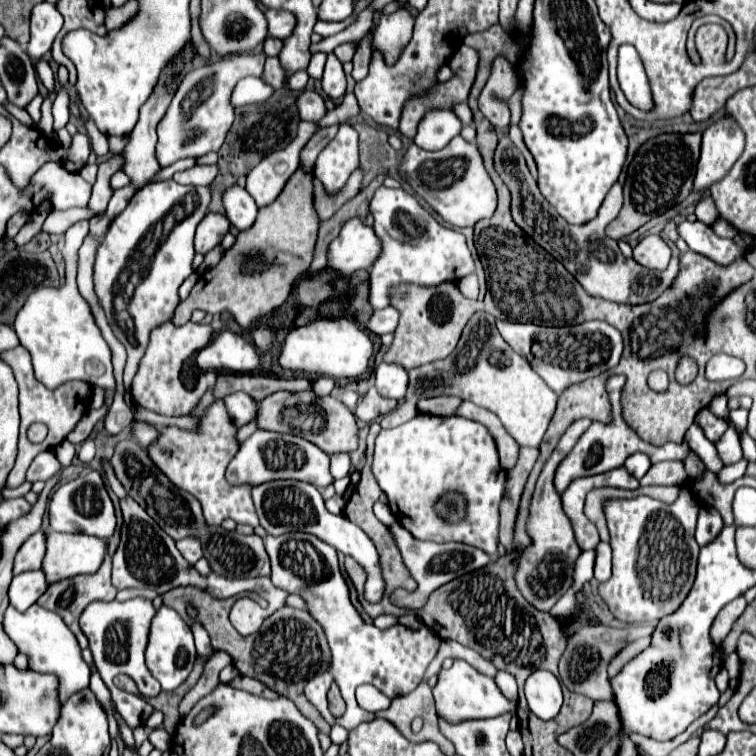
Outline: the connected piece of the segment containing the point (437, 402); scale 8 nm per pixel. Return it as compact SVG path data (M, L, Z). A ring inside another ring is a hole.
M478 311L470 317L458 341L458 347L446 359L432 361L428 365L420 365L408 371L408 391L402 405L402 415L400 415L400 407L398 407L398 417L396 417L396 409L384 415L380 419L382 429L392 429L412 419L412 415L406 413L414 413L414 405L418 399L420 399L418 411L432 413L432 415L456 413L462 399L472 401L474 405L492 411L502 421L504 429L516 439L516 443L528 445L528 447L520 447L520 459L516 461L514 469L506 471L504 497L500 503L500 519L504 515L516 515L526 477L538 457L538 449L530 449L530 447L540 445L546 427L554 415L558 395L552 389L548 389L548 385L532 371L532 367L526 363L524 357L520 357L516 351L512 351L512 347L508 347L508 343L496 331L496 319L490 313ZM438 395L456 395L456 397L438 397Z

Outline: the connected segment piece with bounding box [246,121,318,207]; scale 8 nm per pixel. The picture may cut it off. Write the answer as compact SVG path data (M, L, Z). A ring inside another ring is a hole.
M300 121L298 135L288 143L288 147L274 151L272 155L266 155L248 175L246 179L246 191L254 197L258 207L270 205L280 191L284 189L288 177L298 169L298 155L300 149L306 145L306 141L318 131L314 123Z

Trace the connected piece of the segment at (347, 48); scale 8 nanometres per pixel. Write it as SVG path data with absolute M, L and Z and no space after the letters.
M344 43L344 45L338 45L338 47L334 49L334 55L336 55L342 63L346 63L346 61L352 61L354 51L356 51L356 43Z

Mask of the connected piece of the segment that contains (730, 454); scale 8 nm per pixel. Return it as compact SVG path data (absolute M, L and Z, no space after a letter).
M728 427L724 431L722 439L716 441L714 447L716 447L716 451L718 451L718 455L720 455L720 459L722 459L724 465L732 465L732 463L736 463L736 461L742 459L740 439L738 439L738 435L736 435L736 431L732 427Z

